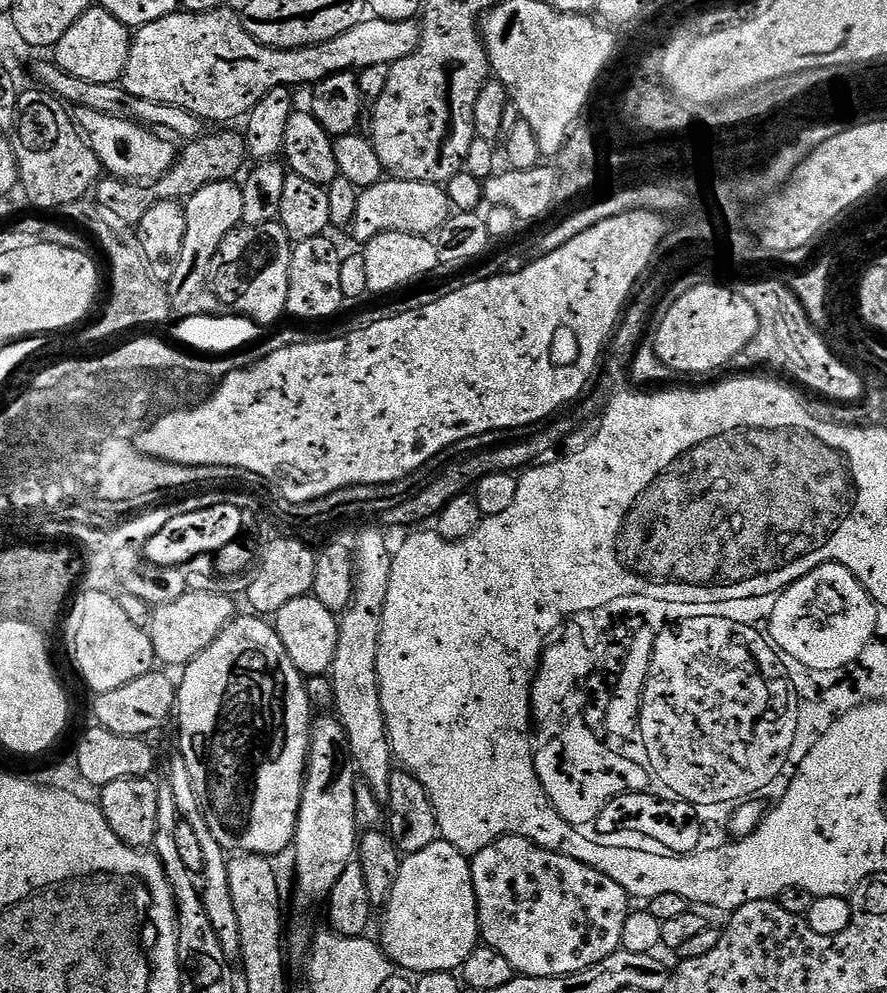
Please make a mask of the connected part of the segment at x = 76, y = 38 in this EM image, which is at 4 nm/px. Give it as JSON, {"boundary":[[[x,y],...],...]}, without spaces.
{"boundary":[[[93,6],[66,30],[66,34],[54,46],[54,63],[62,71],[71,72],[73,76],[90,83],[113,84],[123,77],[132,54],[133,33],[127,24],[118,22],[113,16],[99,6]]]}

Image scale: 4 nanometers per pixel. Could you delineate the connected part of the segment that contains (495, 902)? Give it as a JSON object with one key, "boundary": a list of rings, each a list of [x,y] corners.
{"boundary":[[[518,836],[501,837],[473,855],[470,863],[483,943],[502,954],[502,958],[506,958],[506,962],[510,962],[521,977],[576,976],[622,948],[623,928],[630,913],[630,897],[628,891],[618,886],[615,875],[607,876],[591,863],[583,864],[564,856],[559,850],[540,848]]]}

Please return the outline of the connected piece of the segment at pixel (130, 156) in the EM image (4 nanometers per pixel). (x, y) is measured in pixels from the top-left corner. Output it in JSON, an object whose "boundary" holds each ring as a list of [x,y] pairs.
{"boundary":[[[84,108],[77,109],[76,122],[103,169],[115,179],[125,182],[155,182],[175,167],[178,160],[178,150],[176,152],[168,141],[139,123]]]}

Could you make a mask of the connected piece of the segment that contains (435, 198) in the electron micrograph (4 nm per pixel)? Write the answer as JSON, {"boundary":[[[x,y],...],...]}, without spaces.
{"boundary":[[[383,179],[377,184],[369,183],[359,193],[356,215],[350,220],[354,239],[360,240],[359,242],[367,242],[378,234],[387,232],[431,237],[432,232],[438,231],[440,227],[441,231],[449,223],[454,207],[447,191],[441,185],[430,182]]]}

